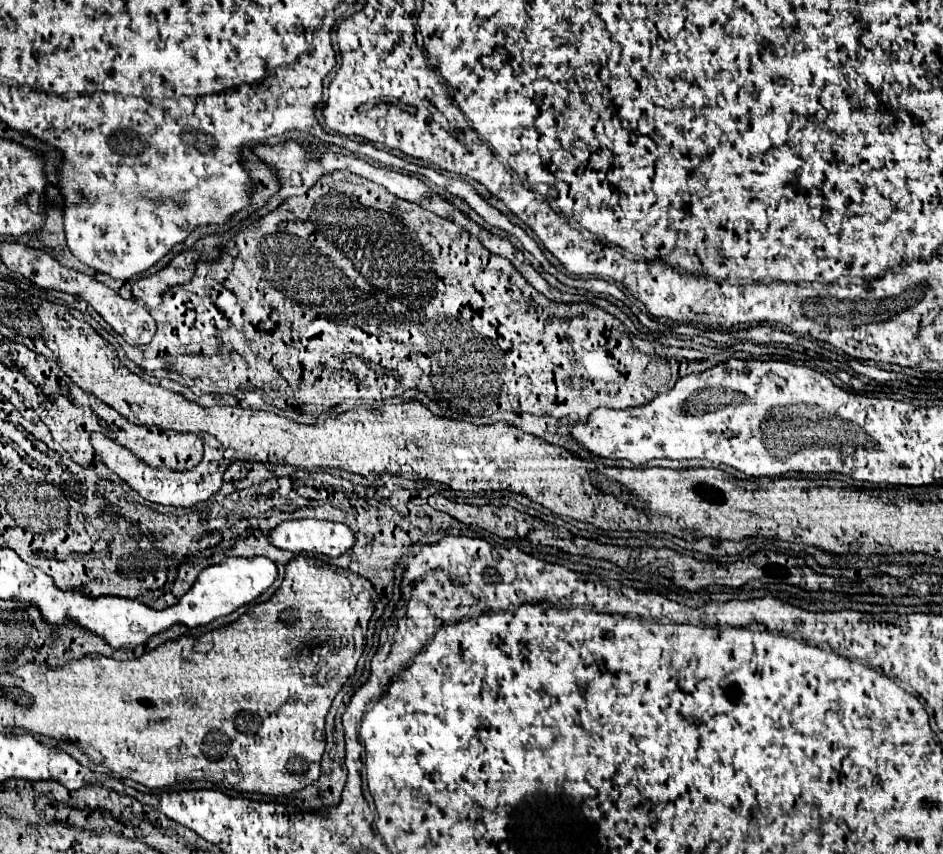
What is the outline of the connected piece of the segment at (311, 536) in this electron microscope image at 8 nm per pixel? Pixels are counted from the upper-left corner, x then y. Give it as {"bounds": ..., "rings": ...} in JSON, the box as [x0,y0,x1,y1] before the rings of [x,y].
{"bounds":[268,520,354,556],"rings":[[[284,520],[270,530],[268,540],[282,550],[340,556],[354,544],[354,534],[346,524],[328,520]]]}

